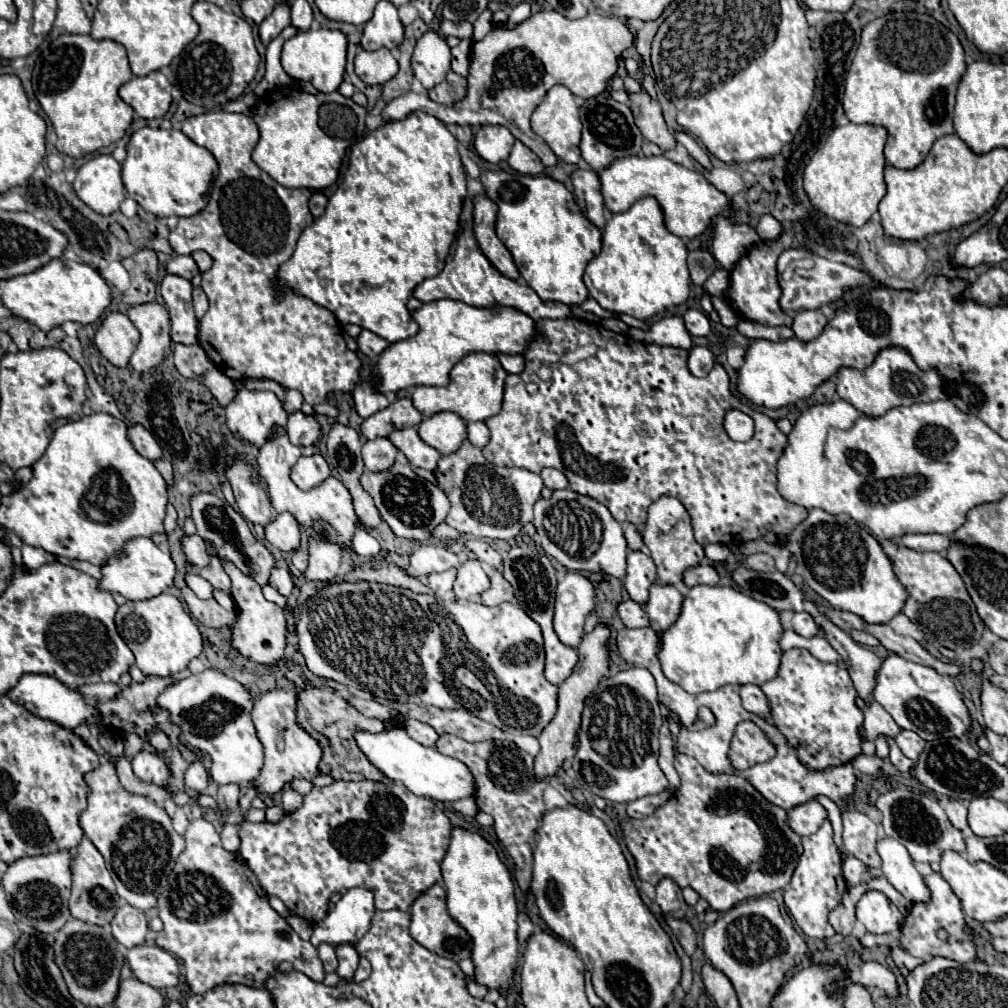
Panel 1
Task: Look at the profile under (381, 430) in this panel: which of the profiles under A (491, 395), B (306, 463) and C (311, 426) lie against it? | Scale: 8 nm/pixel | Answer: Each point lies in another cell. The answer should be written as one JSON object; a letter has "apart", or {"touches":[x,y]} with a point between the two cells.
{"A":{"touches":[416,408]},"B":"apart","C":"apart"}

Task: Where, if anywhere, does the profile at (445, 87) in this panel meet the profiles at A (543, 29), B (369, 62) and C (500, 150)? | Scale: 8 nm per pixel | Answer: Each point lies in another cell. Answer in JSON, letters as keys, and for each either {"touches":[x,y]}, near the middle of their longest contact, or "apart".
{"A":{"touches":[449,104]},"B":"apart","C":"apart"}

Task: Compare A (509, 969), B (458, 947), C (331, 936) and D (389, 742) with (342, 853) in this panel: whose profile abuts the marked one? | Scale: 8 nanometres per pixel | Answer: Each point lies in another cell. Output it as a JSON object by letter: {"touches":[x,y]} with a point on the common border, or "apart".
{"A":{"touches":[444,856]},"B":{"touches":[423,892]},"C":{"touches":[367,890]},"D":{"touches":[410,790]}}

